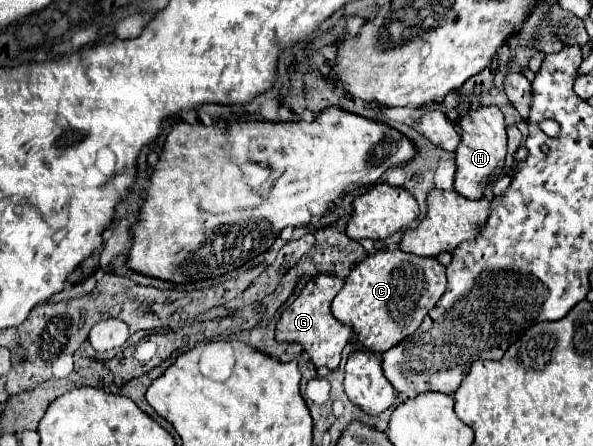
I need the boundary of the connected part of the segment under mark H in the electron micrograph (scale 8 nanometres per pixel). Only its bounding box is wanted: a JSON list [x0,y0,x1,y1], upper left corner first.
[455,107,507,199]

